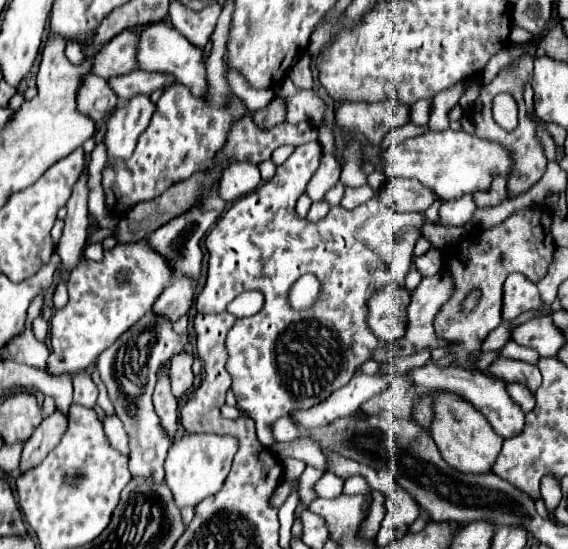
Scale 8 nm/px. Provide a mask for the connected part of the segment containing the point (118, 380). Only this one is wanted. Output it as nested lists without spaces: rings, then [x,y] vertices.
[[[147,313],[97,357],[97,371],[101,375],[101,381],[105,383],[109,399],[115,405],[115,413],[129,435],[129,471],[133,477],[151,479],[155,483],[165,481],[163,463],[173,445],[173,439],[159,425],[159,417],[151,403],[151,393],[155,387],[155,373],[159,365],[165,359],[181,353],[185,343],[187,335],[177,335],[165,317]]]

